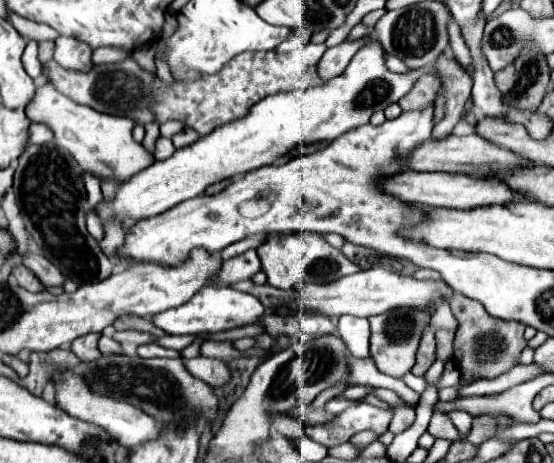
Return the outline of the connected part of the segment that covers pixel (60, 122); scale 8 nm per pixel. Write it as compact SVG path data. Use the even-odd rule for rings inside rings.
M43 84L37 88L35 98L27 106L27 118L31 122L47 124L55 134L55 142L71 152L71 156L81 166L83 174L91 174L99 180L117 180L123 184L133 174L141 172L143 168L155 162L153 154L133 140L131 130L135 122L131 122L129 118L97 112L89 106L81 106L65 94L57 92L51 84Z

